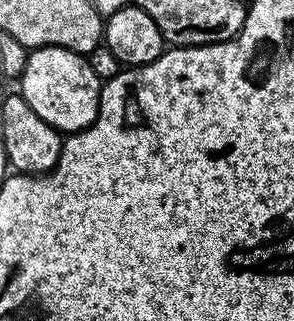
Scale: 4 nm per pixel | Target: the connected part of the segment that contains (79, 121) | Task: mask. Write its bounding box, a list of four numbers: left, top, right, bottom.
[17,45,99,135]

